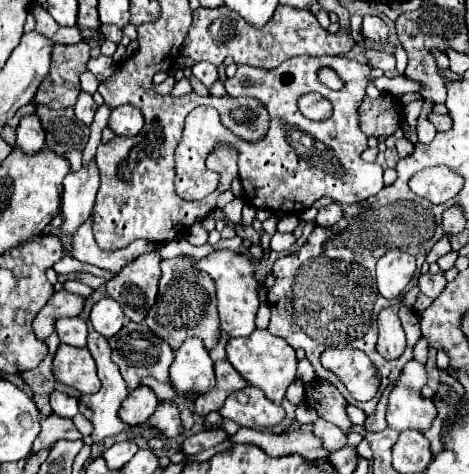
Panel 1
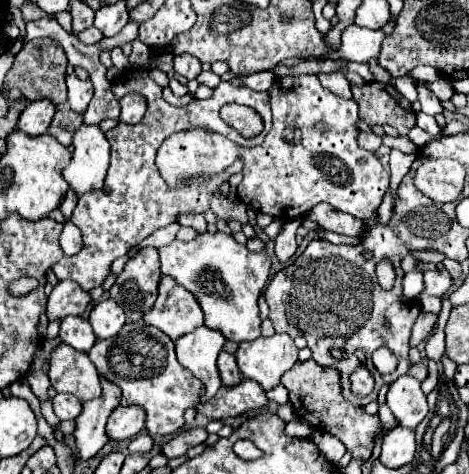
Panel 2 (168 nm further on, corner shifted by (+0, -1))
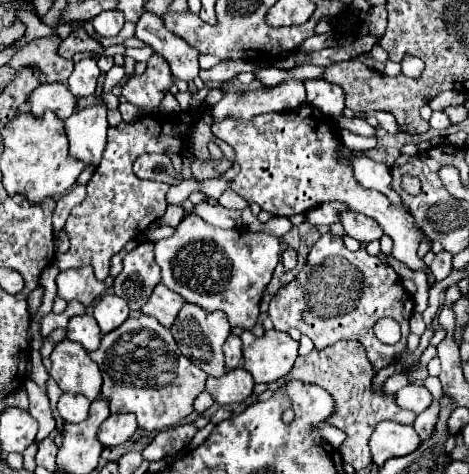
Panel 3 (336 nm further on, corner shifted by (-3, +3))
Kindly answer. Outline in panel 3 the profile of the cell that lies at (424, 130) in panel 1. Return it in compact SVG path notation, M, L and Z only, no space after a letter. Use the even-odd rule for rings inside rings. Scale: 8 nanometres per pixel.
M432 112L432 118L430 118L430 128L436 128L436 130L444 130L444 128L450 128L450 120L444 112Z

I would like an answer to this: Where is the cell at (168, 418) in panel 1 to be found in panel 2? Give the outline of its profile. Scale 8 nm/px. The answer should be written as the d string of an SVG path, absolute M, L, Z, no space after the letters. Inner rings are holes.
M145 322L125 324L115 338L97 340L89 350L89 358L97 366L99 376L121 388L123 406L135 404L145 410L145 428L151 436L177 434L185 426L185 410L195 408L205 394L205 386L177 362L173 340Z

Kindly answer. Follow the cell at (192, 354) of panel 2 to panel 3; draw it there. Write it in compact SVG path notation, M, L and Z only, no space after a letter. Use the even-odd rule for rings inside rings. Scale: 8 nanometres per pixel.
M186 304L180 314L178 314L178 322L174 322L174 326L170 328L174 340L178 342L178 348L182 350L182 354L186 354L186 358L190 358L190 362L194 362L196 366L200 366L206 374L210 376L222 376L226 372L224 368L224 354L222 354L222 346L226 342L226 338L230 336L230 324L226 314L222 312L210 312L206 314L200 306L194 304Z

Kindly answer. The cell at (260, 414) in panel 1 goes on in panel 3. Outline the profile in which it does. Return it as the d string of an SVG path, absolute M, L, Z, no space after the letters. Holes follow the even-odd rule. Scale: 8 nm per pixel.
M228 370L222 378L208 378L206 380L206 392L220 404L234 404L244 402L248 396L254 394L254 378L244 370Z

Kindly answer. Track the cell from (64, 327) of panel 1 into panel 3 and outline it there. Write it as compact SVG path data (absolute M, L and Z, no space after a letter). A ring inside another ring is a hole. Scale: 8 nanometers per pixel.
M90 314L72 316L68 322L68 328L66 328L66 334L68 334L68 340L82 344L84 350L88 350L88 352L96 350L100 344L100 338L102 338L102 332L98 330L96 320Z

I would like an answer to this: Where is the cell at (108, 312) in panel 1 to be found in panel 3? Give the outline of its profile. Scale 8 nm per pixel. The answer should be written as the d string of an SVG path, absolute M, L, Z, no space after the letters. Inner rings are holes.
M106 292L94 306L94 318L102 330L102 334L108 334L110 330L118 328L126 318L128 318L130 310L126 300L122 300L120 296Z

